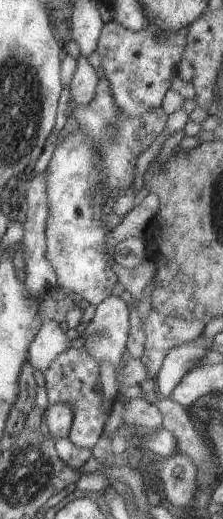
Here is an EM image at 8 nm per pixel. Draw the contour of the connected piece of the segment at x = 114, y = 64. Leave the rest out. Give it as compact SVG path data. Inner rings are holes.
M106 21L100 29L95 51L101 55L101 68L109 83L113 103L119 113L127 117L139 117L149 109L161 106L161 99L171 87L171 80L176 76L175 64L183 57L186 30L161 35L157 27L148 23L143 29L131 31L117 25L117 22Z

